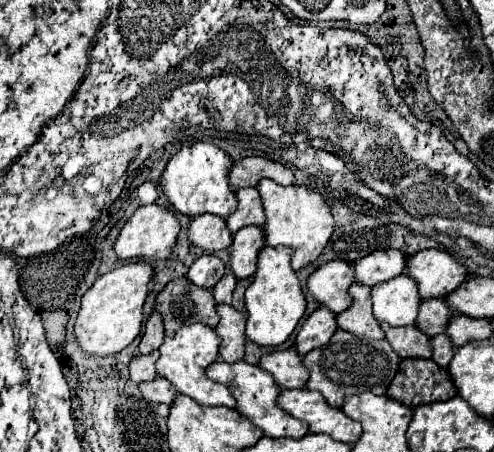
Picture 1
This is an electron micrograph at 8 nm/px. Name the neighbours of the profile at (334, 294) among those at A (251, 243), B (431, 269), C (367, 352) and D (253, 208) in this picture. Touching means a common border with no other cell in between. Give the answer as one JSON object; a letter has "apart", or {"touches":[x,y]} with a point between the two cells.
{"A":"apart","B":"apart","C":"apart","D":"apart"}

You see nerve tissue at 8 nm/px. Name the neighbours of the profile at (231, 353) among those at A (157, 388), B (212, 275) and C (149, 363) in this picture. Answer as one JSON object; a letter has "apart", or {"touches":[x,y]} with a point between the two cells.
{"A":"apart","B":"apart","C":"apart"}

